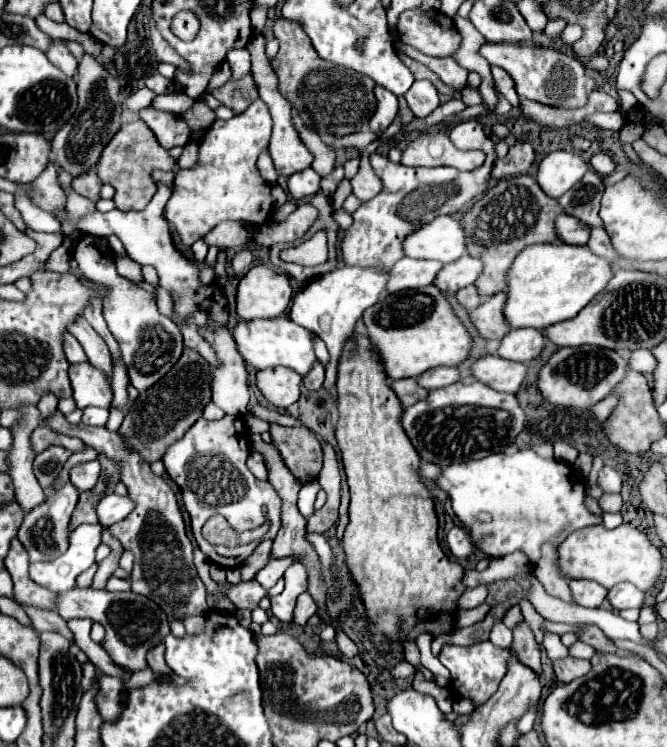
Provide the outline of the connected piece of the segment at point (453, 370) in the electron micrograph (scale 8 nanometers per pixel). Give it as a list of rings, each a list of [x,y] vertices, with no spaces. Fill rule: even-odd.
[[[435,367],[435,369],[429,369],[429,371],[421,373],[417,377],[417,383],[419,383],[419,387],[423,387],[427,391],[433,391],[433,389],[447,387],[447,385],[455,383],[457,379],[459,379],[457,367]]]

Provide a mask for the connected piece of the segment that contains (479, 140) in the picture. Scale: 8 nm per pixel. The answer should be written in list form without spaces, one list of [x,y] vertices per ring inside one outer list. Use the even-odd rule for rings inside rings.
[[[477,119],[459,121],[451,127],[449,137],[461,149],[481,149],[487,155],[485,163],[473,171],[459,171],[453,167],[405,167],[401,163],[391,163],[387,157],[377,153],[371,155],[371,167],[381,179],[383,189],[373,199],[361,203],[353,213],[353,225],[341,239],[341,255],[345,265],[389,271],[403,257],[401,241],[413,233],[413,229],[419,229],[439,215],[453,215],[463,211],[487,189],[495,151],[493,141],[485,135],[481,123]]]

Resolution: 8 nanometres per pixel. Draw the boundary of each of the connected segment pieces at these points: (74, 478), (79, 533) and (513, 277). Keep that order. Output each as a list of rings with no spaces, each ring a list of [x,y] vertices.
[[[97,461],[81,463],[71,469],[71,483],[79,491],[91,491],[99,479],[99,471],[101,471],[101,467],[97,465]]]
[[[79,525],[71,531],[69,549],[57,561],[51,563],[31,563],[29,577],[55,593],[65,593],[73,589],[75,577],[95,563],[95,549],[101,545],[101,525]]]
[[[567,243],[529,245],[515,257],[507,271],[507,301],[503,307],[505,321],[515,329],[545,329],[553,323],[571,319],[605,289],[611,275],[611,265],[589,247]]]

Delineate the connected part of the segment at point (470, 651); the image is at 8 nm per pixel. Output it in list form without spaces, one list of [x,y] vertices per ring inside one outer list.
[[[481,641],[469,647],[459,647],[459,645],[443,645],[439,653],[439,661],[451,671],[451,683],[449,687],[453,689],[455,695],[459,697],[471,697],[475,705],[485,703],[499,687],[501,679],[507,673],[507,661],[511,653],[509,649],[499,649],[491,641]]]

